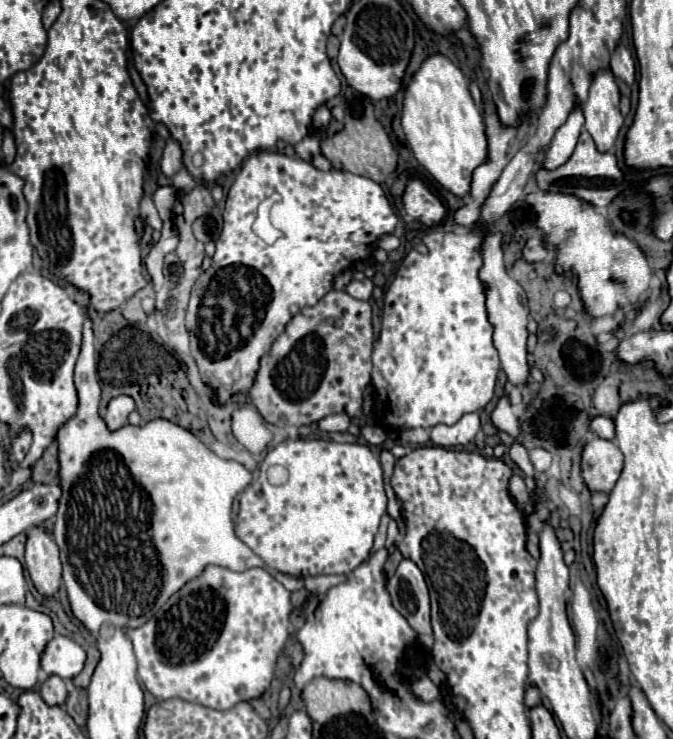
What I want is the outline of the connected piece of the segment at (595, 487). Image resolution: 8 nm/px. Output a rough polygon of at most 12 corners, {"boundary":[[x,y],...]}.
{"boundary":[[594,437],[582,453],[592,493],[608,493],[622,473],[614,441]]}

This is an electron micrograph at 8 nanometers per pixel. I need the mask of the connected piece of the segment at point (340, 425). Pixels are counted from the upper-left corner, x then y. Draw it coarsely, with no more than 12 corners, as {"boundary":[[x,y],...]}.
{"boundary":[[346,413],[328,415],[318,423],[322,431],[344,431],[350,425]]}

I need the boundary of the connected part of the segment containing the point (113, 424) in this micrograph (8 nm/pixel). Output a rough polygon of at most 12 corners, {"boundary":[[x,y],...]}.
{"boundary":[[118,395],[108,403],[104,421],[120,429],[134,411],[134,399]]}

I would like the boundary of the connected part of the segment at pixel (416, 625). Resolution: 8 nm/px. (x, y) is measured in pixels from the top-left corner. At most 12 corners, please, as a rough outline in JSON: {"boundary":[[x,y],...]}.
{"boundary":[[402,559],[388,579],[392,605],[420,635],[432,635],[422,571]]}

